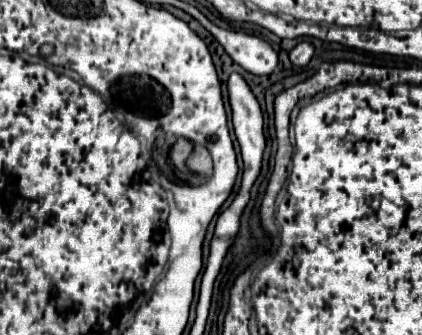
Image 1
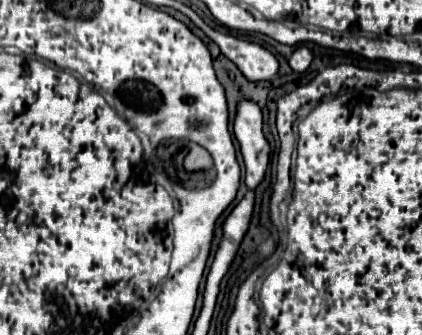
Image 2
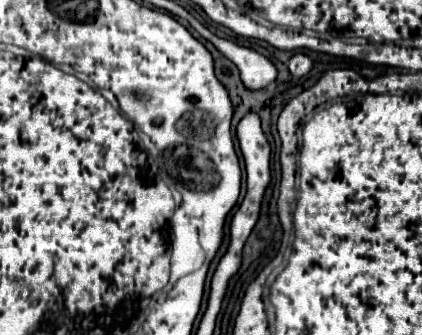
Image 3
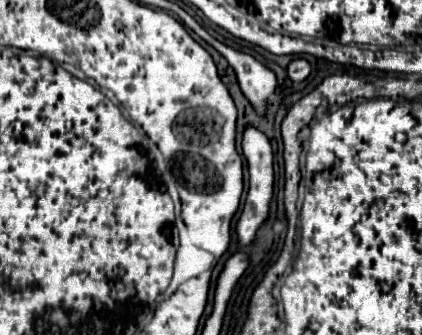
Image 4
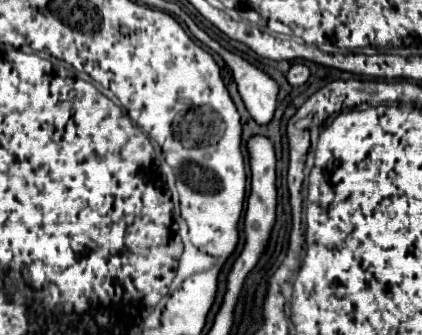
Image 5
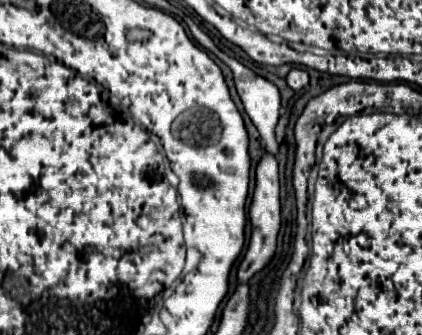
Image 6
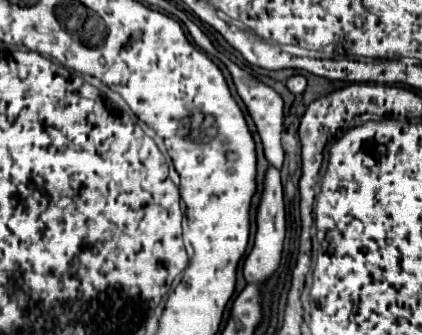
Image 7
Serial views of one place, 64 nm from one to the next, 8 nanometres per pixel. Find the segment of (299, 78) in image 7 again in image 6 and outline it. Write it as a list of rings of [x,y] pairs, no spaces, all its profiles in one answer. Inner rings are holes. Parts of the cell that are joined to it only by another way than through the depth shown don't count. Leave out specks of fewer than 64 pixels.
[[[292,68],[292,70],[288,72],[288,76],[286,76],[286,82],[288,82],[288,86],[290,86],[292,90],[300,90],[302,86],[308,84],[308,72],[302,70],[302,68]]]

